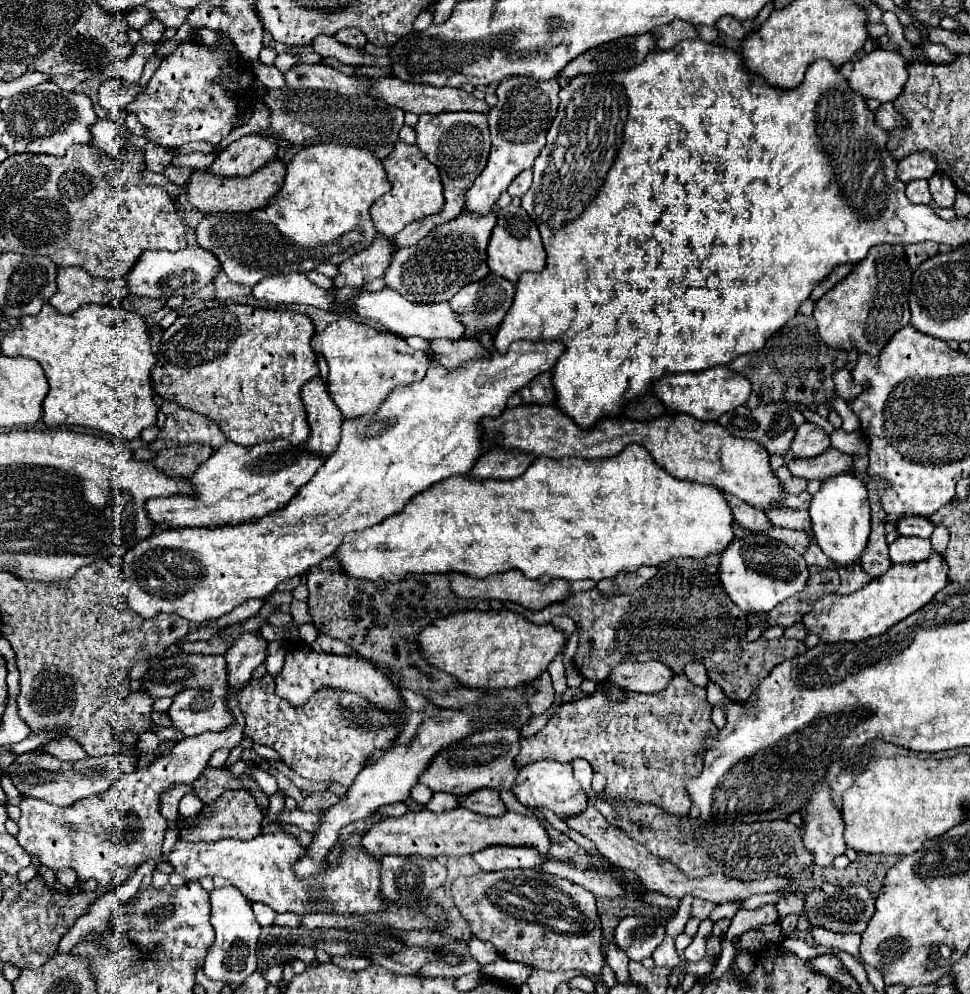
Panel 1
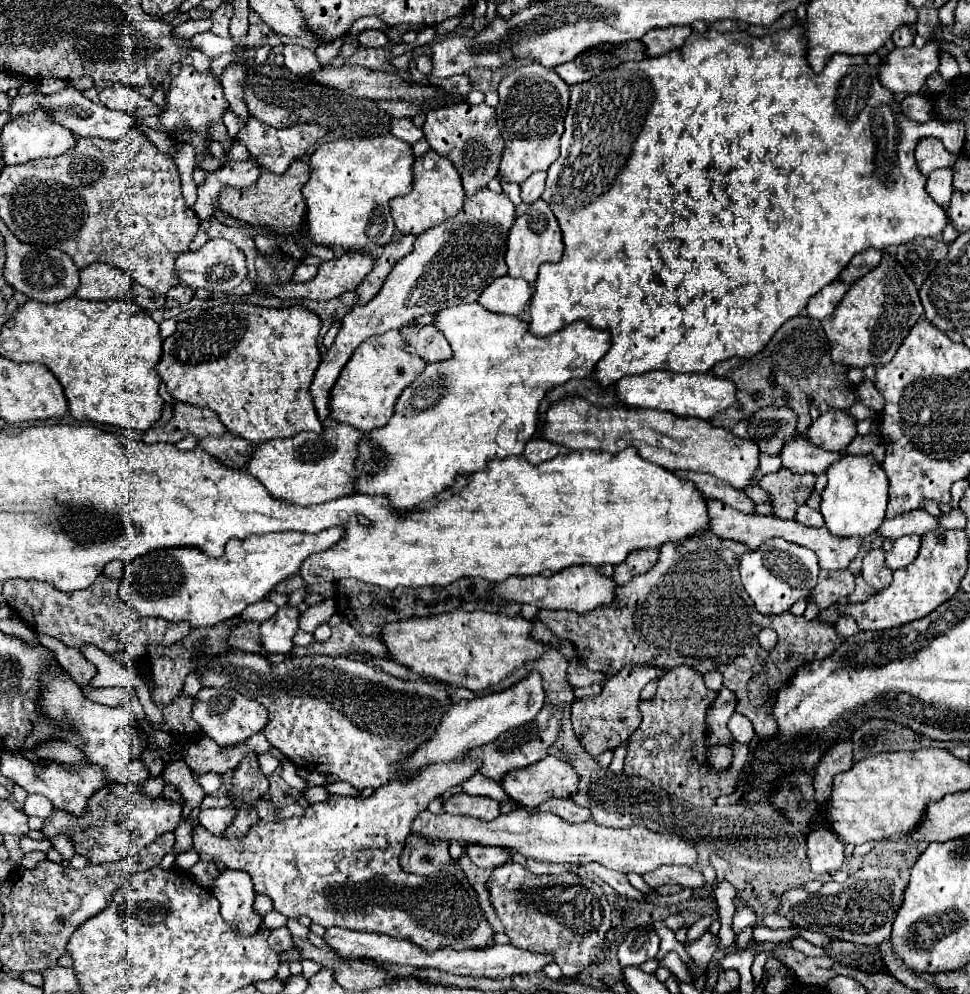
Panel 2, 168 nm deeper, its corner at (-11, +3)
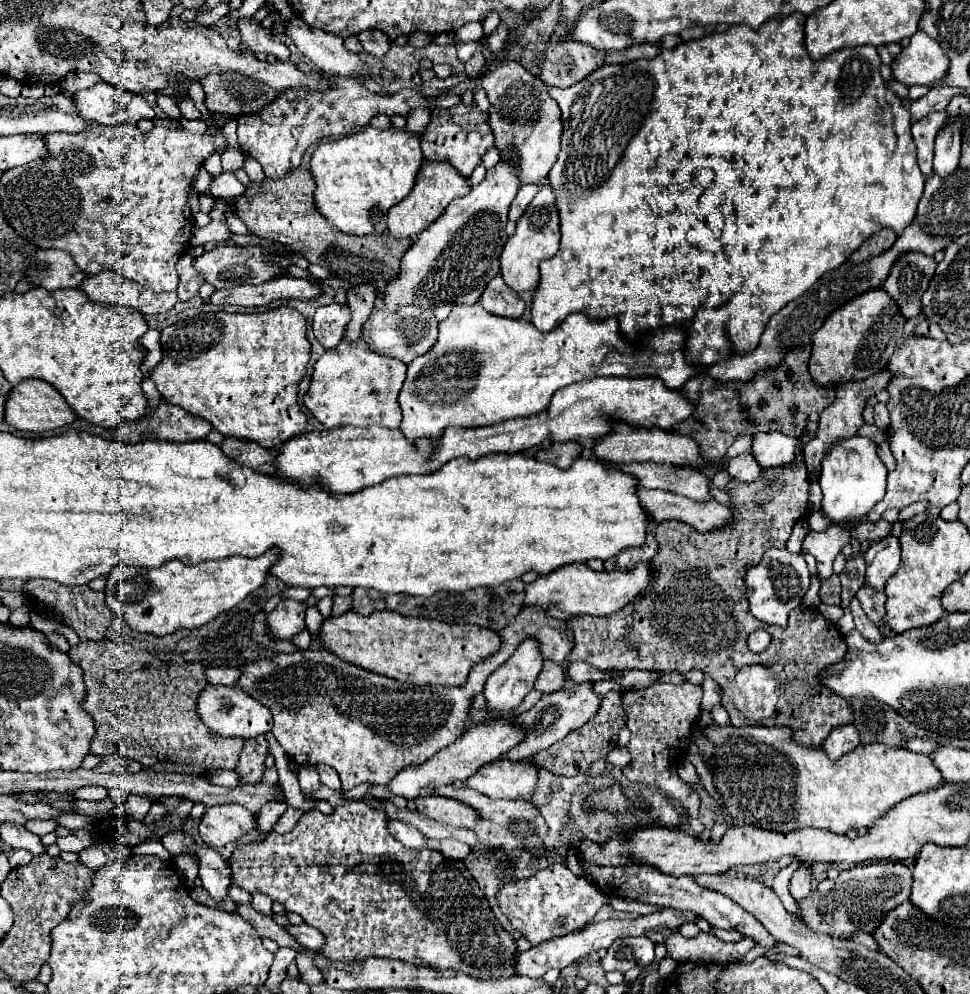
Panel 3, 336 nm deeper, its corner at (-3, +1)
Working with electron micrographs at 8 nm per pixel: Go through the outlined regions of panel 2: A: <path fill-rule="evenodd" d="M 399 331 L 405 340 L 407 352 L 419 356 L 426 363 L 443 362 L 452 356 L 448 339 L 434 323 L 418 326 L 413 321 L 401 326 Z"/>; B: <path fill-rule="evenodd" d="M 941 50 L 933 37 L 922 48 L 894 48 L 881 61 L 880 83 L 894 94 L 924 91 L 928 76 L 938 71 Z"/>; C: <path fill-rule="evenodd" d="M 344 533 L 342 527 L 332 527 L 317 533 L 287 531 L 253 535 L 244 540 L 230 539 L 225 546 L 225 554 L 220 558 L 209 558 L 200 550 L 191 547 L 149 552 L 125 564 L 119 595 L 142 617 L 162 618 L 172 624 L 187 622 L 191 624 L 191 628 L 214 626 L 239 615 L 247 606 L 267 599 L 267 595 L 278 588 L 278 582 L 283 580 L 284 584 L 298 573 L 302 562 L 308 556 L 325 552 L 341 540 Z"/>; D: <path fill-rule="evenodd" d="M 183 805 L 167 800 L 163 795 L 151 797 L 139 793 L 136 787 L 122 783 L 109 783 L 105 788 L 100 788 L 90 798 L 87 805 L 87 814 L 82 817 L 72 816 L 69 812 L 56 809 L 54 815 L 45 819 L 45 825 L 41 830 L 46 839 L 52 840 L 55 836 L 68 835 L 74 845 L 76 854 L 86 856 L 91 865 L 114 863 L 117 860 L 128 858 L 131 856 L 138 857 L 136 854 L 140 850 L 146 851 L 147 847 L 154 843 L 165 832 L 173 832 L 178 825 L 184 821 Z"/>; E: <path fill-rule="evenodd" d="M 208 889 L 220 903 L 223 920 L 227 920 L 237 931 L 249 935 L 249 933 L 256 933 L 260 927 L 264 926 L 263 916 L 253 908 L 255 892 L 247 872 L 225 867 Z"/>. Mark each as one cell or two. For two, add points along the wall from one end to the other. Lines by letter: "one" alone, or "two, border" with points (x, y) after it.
A: one
B: one
C: one
D: one
E: one

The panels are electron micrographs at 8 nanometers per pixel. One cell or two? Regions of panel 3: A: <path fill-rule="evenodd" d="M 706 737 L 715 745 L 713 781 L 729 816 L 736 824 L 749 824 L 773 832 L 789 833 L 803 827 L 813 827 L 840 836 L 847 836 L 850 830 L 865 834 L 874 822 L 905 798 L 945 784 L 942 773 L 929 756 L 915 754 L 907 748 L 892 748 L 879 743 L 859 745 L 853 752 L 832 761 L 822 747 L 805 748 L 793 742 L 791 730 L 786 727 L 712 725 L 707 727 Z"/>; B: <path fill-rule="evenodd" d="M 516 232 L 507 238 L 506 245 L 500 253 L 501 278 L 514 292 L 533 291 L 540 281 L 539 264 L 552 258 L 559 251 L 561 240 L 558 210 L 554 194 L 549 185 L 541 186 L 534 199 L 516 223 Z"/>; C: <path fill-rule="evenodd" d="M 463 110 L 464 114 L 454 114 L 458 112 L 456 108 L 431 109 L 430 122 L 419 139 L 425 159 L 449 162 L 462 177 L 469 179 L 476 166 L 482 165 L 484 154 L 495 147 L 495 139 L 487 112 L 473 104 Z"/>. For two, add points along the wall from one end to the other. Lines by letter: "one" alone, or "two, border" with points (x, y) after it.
A: one
B: one
C: one

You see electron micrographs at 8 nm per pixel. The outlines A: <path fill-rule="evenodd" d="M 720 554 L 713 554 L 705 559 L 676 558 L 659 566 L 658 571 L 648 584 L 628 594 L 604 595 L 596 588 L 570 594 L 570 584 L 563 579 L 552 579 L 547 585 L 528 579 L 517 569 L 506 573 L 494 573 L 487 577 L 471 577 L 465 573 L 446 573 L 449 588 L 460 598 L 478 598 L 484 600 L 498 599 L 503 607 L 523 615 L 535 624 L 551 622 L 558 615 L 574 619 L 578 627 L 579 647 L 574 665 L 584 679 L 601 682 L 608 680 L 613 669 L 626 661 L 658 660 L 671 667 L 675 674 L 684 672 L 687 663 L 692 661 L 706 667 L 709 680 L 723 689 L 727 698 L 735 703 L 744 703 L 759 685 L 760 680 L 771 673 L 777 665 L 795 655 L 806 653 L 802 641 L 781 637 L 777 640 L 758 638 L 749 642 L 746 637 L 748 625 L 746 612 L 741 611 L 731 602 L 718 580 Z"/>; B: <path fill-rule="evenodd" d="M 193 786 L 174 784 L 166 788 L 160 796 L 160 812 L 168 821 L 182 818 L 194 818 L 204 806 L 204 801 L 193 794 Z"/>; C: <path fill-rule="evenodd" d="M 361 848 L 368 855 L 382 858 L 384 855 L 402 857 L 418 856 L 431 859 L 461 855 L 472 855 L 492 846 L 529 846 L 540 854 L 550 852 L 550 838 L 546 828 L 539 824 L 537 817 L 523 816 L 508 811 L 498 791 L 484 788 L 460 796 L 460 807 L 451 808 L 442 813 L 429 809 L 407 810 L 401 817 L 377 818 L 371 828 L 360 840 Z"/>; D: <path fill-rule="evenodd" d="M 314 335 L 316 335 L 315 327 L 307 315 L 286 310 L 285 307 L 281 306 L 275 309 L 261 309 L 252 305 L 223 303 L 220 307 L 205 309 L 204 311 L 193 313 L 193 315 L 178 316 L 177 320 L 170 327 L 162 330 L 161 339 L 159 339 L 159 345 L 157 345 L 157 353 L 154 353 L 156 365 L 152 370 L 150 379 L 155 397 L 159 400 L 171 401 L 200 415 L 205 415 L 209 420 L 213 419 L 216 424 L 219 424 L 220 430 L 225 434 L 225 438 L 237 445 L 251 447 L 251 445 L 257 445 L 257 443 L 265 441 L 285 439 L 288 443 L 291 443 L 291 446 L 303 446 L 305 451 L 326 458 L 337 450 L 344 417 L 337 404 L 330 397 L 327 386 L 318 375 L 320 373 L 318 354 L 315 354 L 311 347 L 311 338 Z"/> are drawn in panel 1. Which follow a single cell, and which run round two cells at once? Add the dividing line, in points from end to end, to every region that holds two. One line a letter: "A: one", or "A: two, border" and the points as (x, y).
A: two, border (570, 595), (560, 602), (551, 603), (538, 610), (528, 609), (511, 600), (502, 602)
B: two, border (191, 792), (189, 791), (177, 803), (177, 812), (180, 817)
C: two, border (460, 807), (487, 816), (496, 816), (507, 811)
D: two, border (318, 375), (300, 390), (309, 428), (309, 434), (302, 445)

